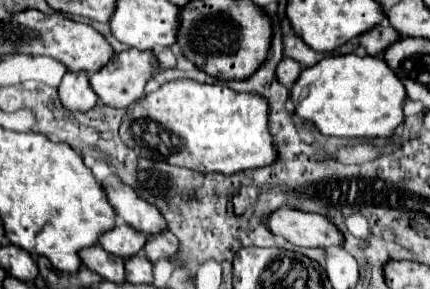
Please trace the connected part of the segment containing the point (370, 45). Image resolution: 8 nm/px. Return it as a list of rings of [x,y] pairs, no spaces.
[[[378,24],[376,28],[372,28],[372,30],[368,30],[364,36],[360,36],[360,38],[358,38],[358,44],[360,44],[360,48],[364,48],[368,54],[380,56],[392,42],[396,42],[396,38],[398,38],[398,32],[396,32],[390,24],[388,24],[388,26]]]

